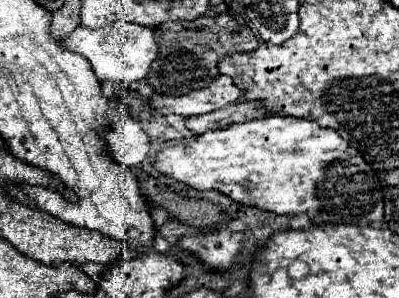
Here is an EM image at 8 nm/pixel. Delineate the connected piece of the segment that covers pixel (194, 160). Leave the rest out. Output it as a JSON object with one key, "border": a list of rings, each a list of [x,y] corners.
{"border":[[[271,115],[271,117],[263,117],[263,119],[253,119],[253,121],[245,121],[245,123],[233,123],[225,129],[211,129],[211,131],[205,131],[201,135],[193,135],[189,139],[183,139],[181,143],[175,143],[175,141],[163,141],[159,151],[157,151],[157,157],[155,157],[155,163],[153,167],[167,175],[167,177],[173,177],[193,189],[217,189],[221,193],[225,193],[227,197],[231,197],[233,201],[237,203],[247,203],[247,205],[253,205],[253,207],[259,207],[259,209],[265,209],[265,211],[273,211],[273,213],[279,213],[279,215],[299,215],[299,213],[307,213],[307,217],[317,223],[317,225],[339,225],[339,223],[345,223],[345,225],[369,225],[369,223],[375,223],[375,221],[383,221],[383,193],[379,189],[379,179],[377,175],[373,173],[373,169],[363,161],[363,157],[359,155],[357,149],[349,147],[347,141],[343,141],[333,129],[321,129],[319,125],[315,125],[315,121],[307,121],[307,119],[297,119],[297,117],[281,117],[281,115]]]}

